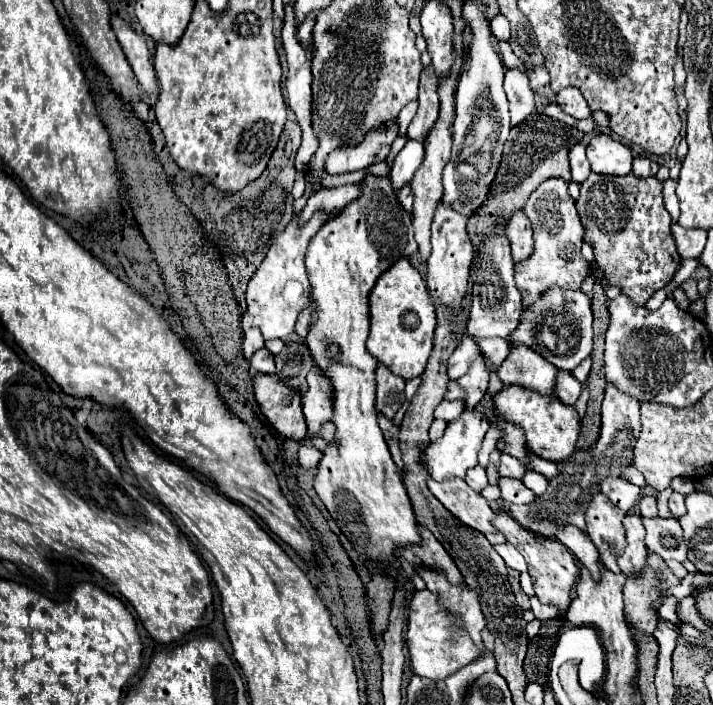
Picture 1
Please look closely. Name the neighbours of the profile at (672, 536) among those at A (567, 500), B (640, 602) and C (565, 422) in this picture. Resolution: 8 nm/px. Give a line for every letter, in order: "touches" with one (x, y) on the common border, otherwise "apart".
A: apart
B: touches (658, 556)
C: apart

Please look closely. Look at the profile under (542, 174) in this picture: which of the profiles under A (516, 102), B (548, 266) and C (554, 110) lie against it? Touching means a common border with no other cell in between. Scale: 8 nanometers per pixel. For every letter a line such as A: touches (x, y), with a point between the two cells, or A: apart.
A: touches (524, 119)
B: touches (542, 183)
C: touches (556, 119)

